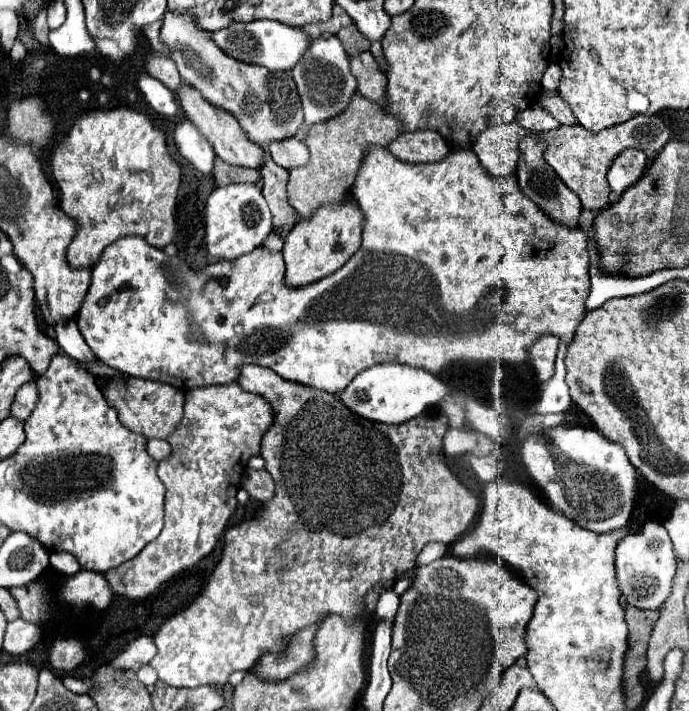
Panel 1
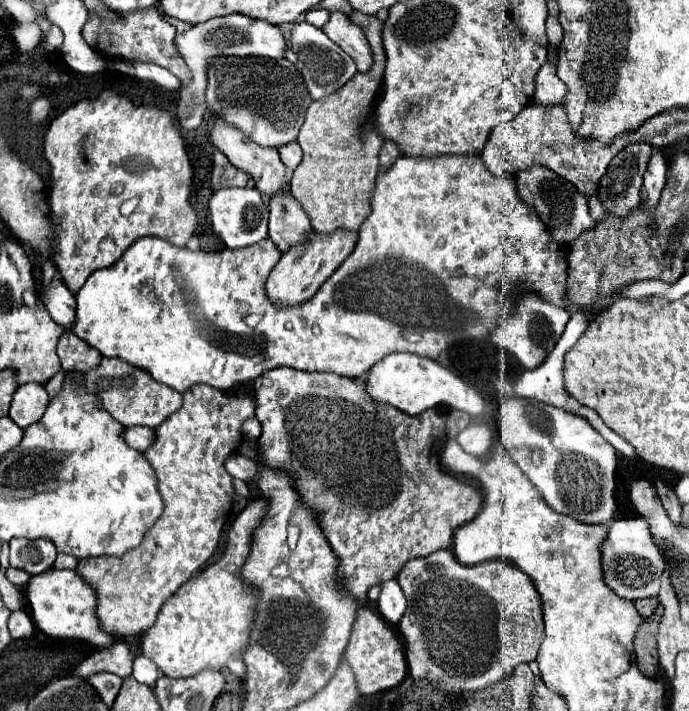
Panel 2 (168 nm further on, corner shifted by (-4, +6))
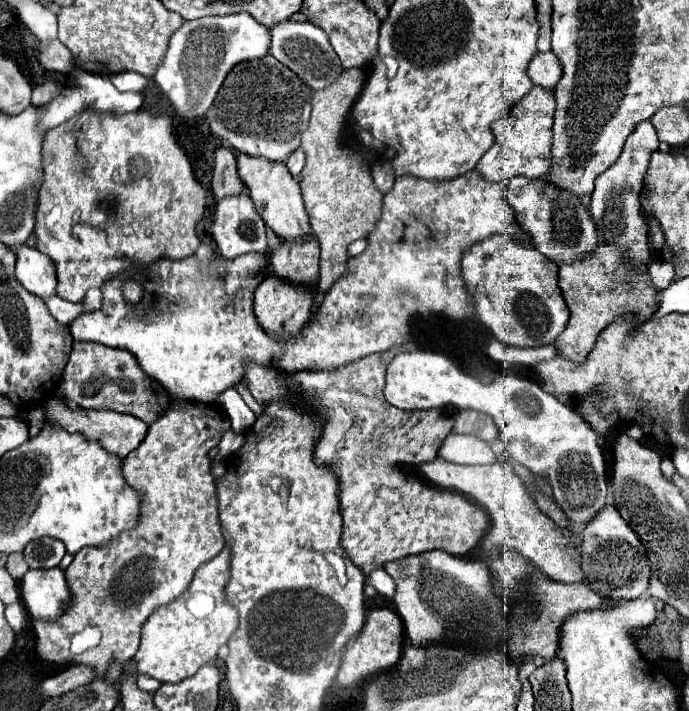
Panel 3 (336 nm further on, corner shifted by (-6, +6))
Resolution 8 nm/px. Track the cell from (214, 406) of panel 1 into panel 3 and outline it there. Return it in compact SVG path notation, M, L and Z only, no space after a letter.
M175 403L151 427L143 443L125 457L123 477L143 497L143 517L139 525L119 541L103 549L81 549L73 563L65 569L65 577L73 595L71 607L57 621L33 621L37 635L37 653L49 663L83 663L103 677L107 665L117 659L125 663L139 649L143 623L161 607L177 599L191 583L199 565L217 557L225 545L219 523L217 481L211 473L209 451L219 445L225 431L231 429L229 415L223 405L213 403Z

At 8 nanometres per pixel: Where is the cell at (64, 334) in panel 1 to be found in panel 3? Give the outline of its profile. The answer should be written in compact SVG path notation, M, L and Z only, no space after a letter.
M25 245L21 249L17 249L15 255L17 255L15 275L17 275L19 283L41 299L53 297L57 293L55 263L41 251L25 247Z

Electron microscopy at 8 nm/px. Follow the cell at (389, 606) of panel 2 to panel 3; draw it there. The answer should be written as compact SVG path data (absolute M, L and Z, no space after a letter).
M377 569L377 573L371 573L369 575L371 579L371 585L387 599L391 599L395 595L395 581L391 579L391 575L387 575L387 571L383 569Z

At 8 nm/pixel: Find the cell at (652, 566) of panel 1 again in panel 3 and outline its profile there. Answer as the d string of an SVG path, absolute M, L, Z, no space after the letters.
M607 505L597 513L593 521L583 527L583 549L581 549L581 565L587 577L589 587L607 599L629 601L641 597L651 579L651 563L647 559L647 551L639 541L637 533L629 527L629 523L621 517L621 513Z

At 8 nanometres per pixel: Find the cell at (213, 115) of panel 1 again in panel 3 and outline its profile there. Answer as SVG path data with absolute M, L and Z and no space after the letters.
M235 151L235 157L237 157L239 177L249 187L251 199L253 199L255 207L259 209L261 217L265 219L267 227L271 227L275 231L275 235L283 237L285 241L307 239L311 235L311 225L309 225L309 217L305 213L305 207L303 207L299 181L287 171L285 163L269 161L263 157L251 157L251 155L239 153L239 151Z

